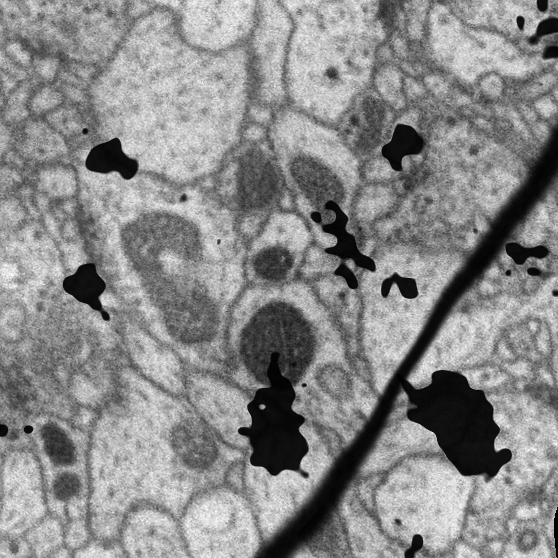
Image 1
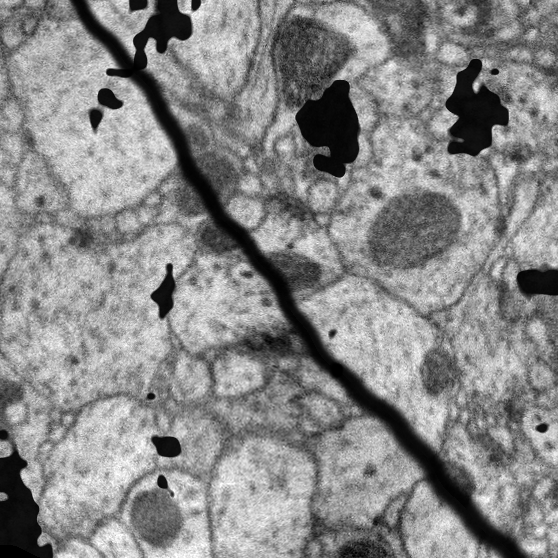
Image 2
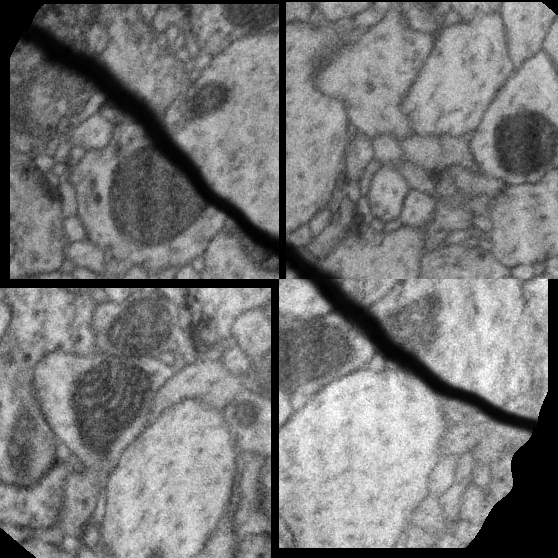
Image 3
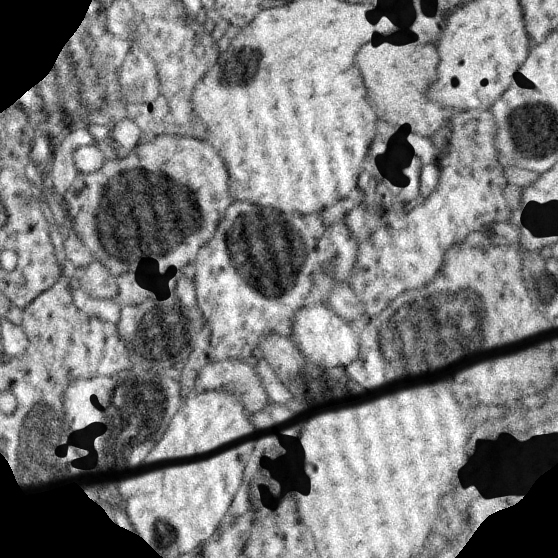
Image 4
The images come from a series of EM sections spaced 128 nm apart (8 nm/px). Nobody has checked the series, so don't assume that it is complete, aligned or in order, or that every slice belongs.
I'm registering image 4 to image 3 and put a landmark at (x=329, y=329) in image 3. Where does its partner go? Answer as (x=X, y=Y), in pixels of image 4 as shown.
(x=336, y=376)

